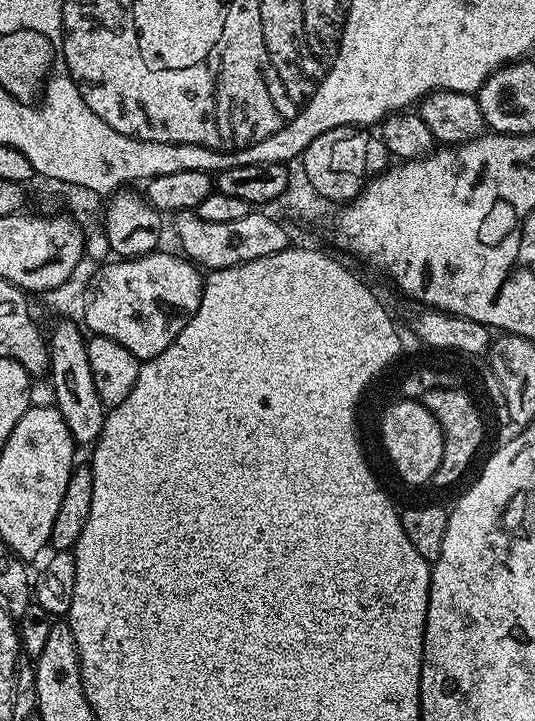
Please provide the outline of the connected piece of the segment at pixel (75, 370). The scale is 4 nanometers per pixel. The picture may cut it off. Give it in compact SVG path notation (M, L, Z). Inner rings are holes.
M60 318L56 322L57 324L52 328L52 336L50 332L46 340L48 372L50 377L52 376L52 396L56 399L53 400L54 406L62 414L72 439L77 445L92 446L102 434L106 409L94 386L94 374L90 370L90 358L88 357L88 340L81 325L75 319Z

